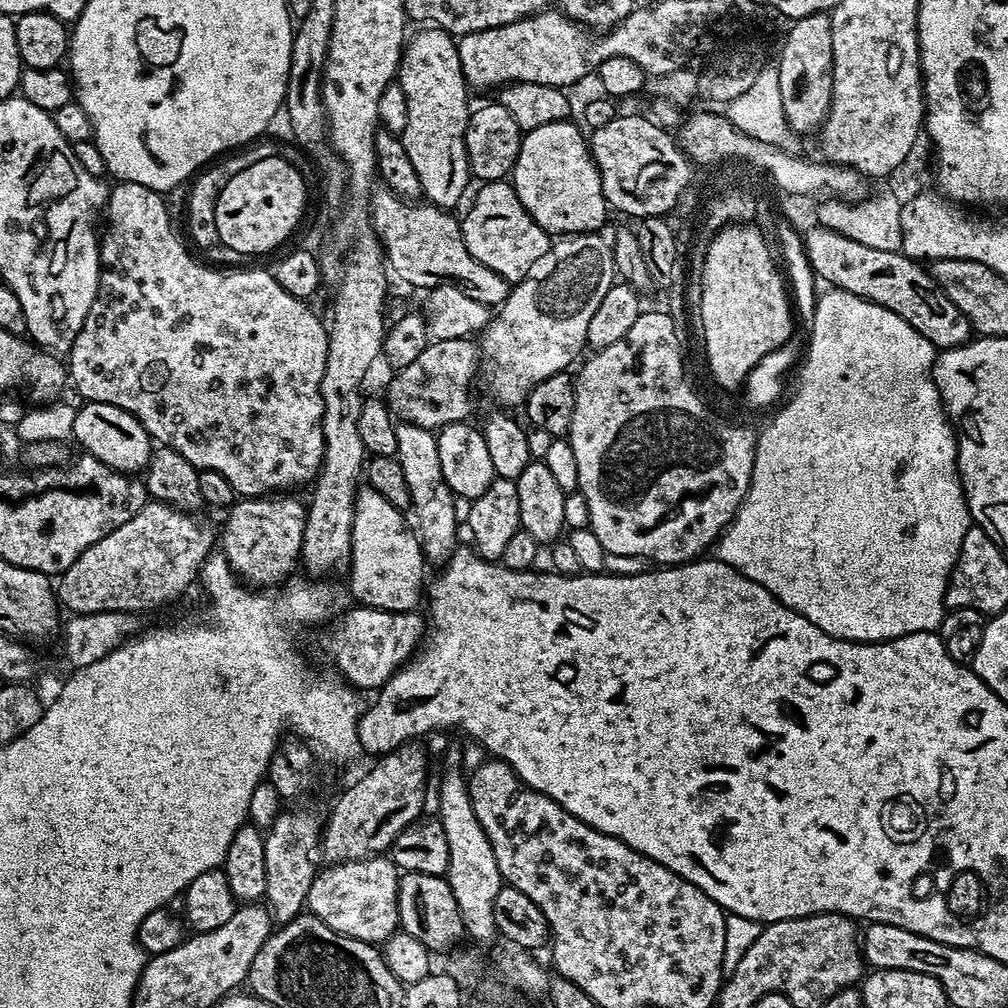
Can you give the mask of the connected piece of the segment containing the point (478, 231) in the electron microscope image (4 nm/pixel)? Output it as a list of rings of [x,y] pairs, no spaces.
[[[507,179],[490,180],[479,185],[476,197],[472,200],[472,209],[460,220],[460,233],[466,244],[466,250],[482,266],[486,266],[509,282],[524,280],[530,274],[530,266],[546,254],[550,247],[550,233],[522,206],[516,189]]]

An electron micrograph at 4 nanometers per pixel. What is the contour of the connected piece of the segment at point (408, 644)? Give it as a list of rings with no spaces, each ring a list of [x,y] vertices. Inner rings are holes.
[[[352,606],[335,622],[327,625],[328,632],[320,632],[312,640],[312,648],[321,652],[347,683],[357,690],[379,690],[391,676],[417,651],[422,642],[419,611],[387,612],[377,608]]]

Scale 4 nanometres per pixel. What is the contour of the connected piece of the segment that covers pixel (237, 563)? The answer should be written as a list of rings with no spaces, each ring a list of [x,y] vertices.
[[[296,494],[240,498],[231,505],[218,544],[224,547],[221,548],[222,554],[228,565],[245,585],[268,590],[283,585],[295,573],[292,571],[298,568],[307,513],[305,501],[300,501]]]

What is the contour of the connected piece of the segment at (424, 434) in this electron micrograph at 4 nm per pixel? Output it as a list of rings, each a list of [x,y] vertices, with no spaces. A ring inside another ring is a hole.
[[[397,423],[398,450],[395,457],[400,461],[402,474],[406,474],[406,486],[410,490],[410,512],[416,515],[414,528],[420,538],[420,549],[424,551],[425,561],[429,565],[443,566],[457,551],[456,531],[458,525],[454,518],[454,500],[456,496],[446,486],[442,478],[442,466],[438,462],[438,442],[436,432],[431,428],[419,428],[416,424]]]

